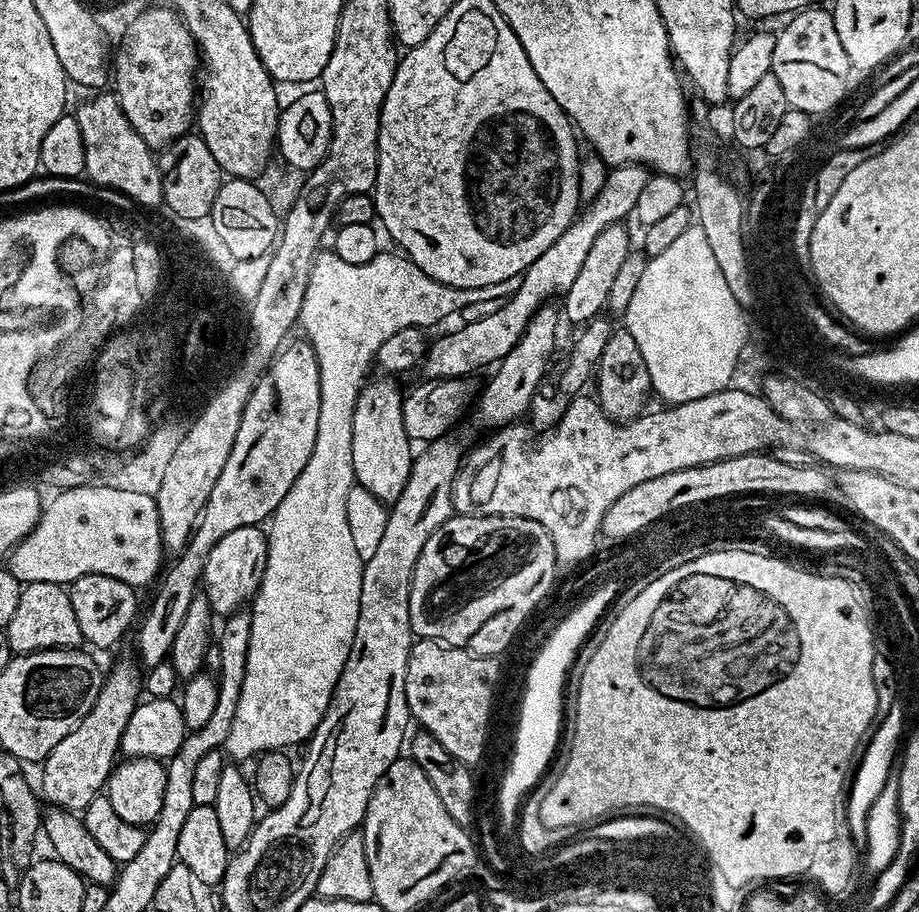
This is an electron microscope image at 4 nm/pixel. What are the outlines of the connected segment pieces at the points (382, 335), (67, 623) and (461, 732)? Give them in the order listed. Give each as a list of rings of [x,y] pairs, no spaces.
[[[331,250],[317,251],[316,256],[312,259],[312,269],[308,274],[306,290],[302,298],[302,306],[300,307],[298,328],[305,332],[301,333],[306,337],[308,343],[311,344],[314,354],[318,358],[318,370],[320,371],[318,438],[314,442],[314,450],[310,454],[310,462],[306,462],[306,466],[302,470],[302,474],[298,474],[294,486],[290,486],[290,490],[286,490],[286,498],[282,498],[282,502],[278,502],[278,506],[272,511],[272,515],[266,521],[268,557],[264,567],[264,576],[260,579],[260,588],[250,604],[252,629],[250,630],[250,646],[248,647],[248,661],[246,662],[246,678],[242,682],[242,694],[238,698],[238,708],[234,710],[234,724],[230,726],[230,738],[226,745],[227,755],[236,762],[241,762],[240,760],[246,759],[247,756],[252,756],[251,758],[259,757],[261,752],[287,749],[289,747],[287,744],[301,743],[300,745],[303,745],[311,737],[312,733],[316,731],[316,727],[320,725],[320,720],[324,713],[327,712],[328,706],[332,702],[332,691],[336,689],[336,683],[340,681],[344,664],[347,662],[348,655],[352,649],[356,623],[360,613],[365,562],[358,554],[358,550],[354,550],[350,526],[346,523],[346,494],[350,494],[353,484],[356,483],[354,454],[352,453],[352,443],[354,442],[354,430],[352,429],[354,426],[354,406],[356,405],[360,389],[364,387],[366,377],[369,375],[369,373],[367,374],[368,367],[370,369],[373,367],[376,352],[382,346],[382,342],[386,342],[386,338],[390,338],[390,334],[394,334],[398,330],[406,330],[407,328],[428,330],[431,324],[440,324],[447,316],[452,316],[455,312],[462,311],[463,308],[472,308],[475,304],[486,303],[487,300],[496,300],[492,302],[503,301],[511,296],[513,292],[516,292],[518,286],[522,286],[522,275],[506,278],[506,282],[494,282],[494,286],[478,286],[477,288],[450,286],[430,278],[430,274],[423,272],[407,256],[397,254],[395,251],[392,252],[381,250],[377,252],[374,258],[370,258],[370,262],[362,262],[361,264],[346,262],[344,259],[338,258],[338,254]]]
[[[34,582],[21,587],[18,607],[6,629],[13,653],[41,652],[47,648],[75,648],[82,637],[68,588],[54,582]]]
[[[417,639],[406,666],[406,702],[413,721],[429,732],[454,758],[476,766],[484,756],[488,719],[492,716],[492,687],[500,668],[491,656],[478,656],[462,648],[449,648],[439,640]]]

